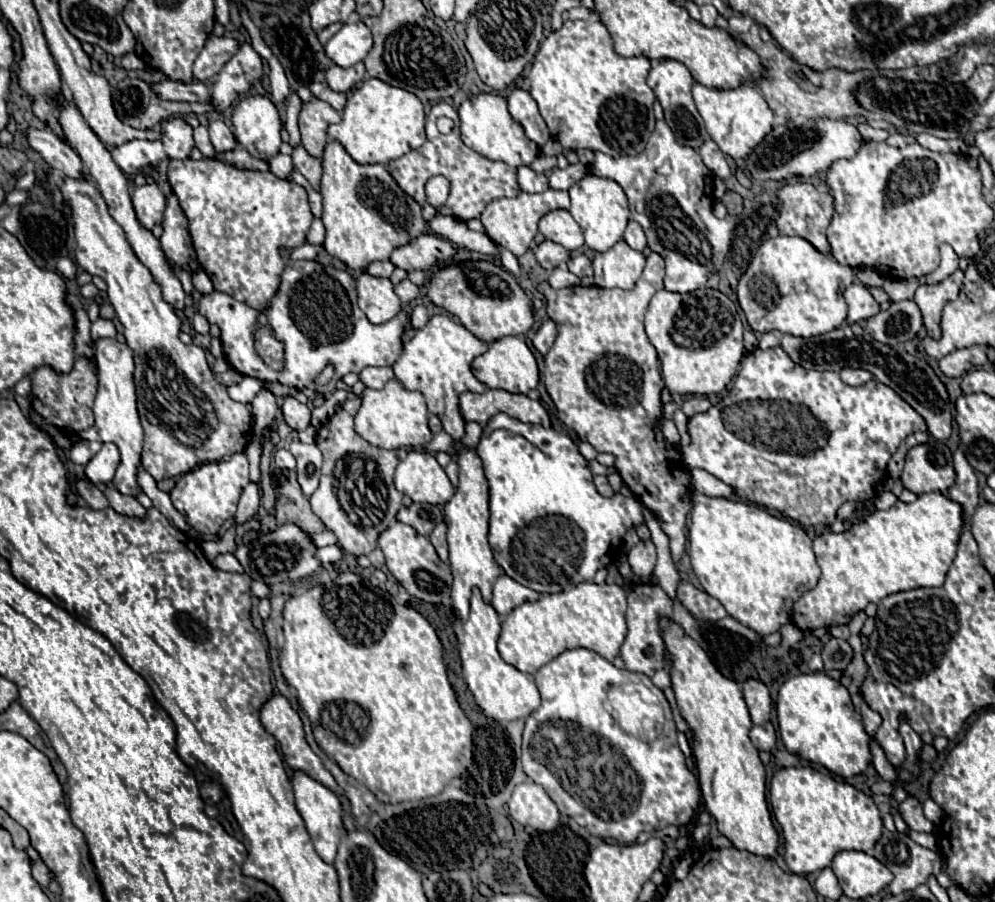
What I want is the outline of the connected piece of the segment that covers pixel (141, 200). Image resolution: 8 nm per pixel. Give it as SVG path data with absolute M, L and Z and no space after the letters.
M156 184L138 186L132 194L132 204L134 204L136 216L138 216L138 222L142 224L142 228L152 230L156 224L162 224L166 198L162 196L162 192Z

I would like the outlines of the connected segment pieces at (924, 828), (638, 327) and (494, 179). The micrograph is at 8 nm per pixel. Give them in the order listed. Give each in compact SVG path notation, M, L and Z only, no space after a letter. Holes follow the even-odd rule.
M906 798L900 806L898 812L902 816L902 820L916 832L936 832L936 826L926 820L926 816L922 814L922 804L916 798Z
M658 254L646 258L646 268L632 290L606 290L598 286L574 286L552 290L550 284L540 284L538 290L546 294L546 312L558 324L554 346L544 358L544 384L556 404L558 418L572 428L582 442L592 444L598 452L608 452L616 458L614 468L622 476L630 492L648 508L670 538L670 554L680 562L686 546L686 518L692 510L690 502L690 472L682 460L680 450L662 434L662 378L658 370L658 356L644 332L644 314L650 298L664 288L664 260Z
M438 102L432 106L428 118L426 118L426 142L422 148L418 150L410 150L408 154L404 154L402 158L396 158L392 162L388 162L388 170L392 174L392 178L398 182L398 186L410 194L420 206L422 206L422 214L424 220L430 220L438 210L434 210L428 202L426 202L426 194L424 194L424 182L428 180L428 176L436 176L442 174L450 180L452 190L450 196L446 200L446 204L440 208L442 214L450 214L458 220L472 220L472 218L480 218L482 210L498 198L514 198L520 190L518 182L516 182L516 168L506 166L504 162L494 162L494 160L486 160L480 154L474 154L474 150L470 150L462 140L460 140L460 130L458 130L458 112L448 106L446 102ZM440 116L448 116L454 122L452 134L440 134L436 128L436 120Z

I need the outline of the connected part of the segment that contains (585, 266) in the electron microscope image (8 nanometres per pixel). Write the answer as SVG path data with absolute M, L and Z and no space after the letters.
M582 254L574 256L574 258L568 262L568 268L570 268L570 272L576 274L578 278L586 278L586 276L592 276L592 274L594 274L594 272L592 272L592 262L590 262L586 256L582 256Z

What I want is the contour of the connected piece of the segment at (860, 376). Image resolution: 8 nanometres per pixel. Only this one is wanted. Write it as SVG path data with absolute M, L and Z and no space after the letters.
M846 368L846 370L840 372L840 378L848 386L862 386L862 384L870 382L874 376L870 372L866 372L866 370L850 370L850 368Z

